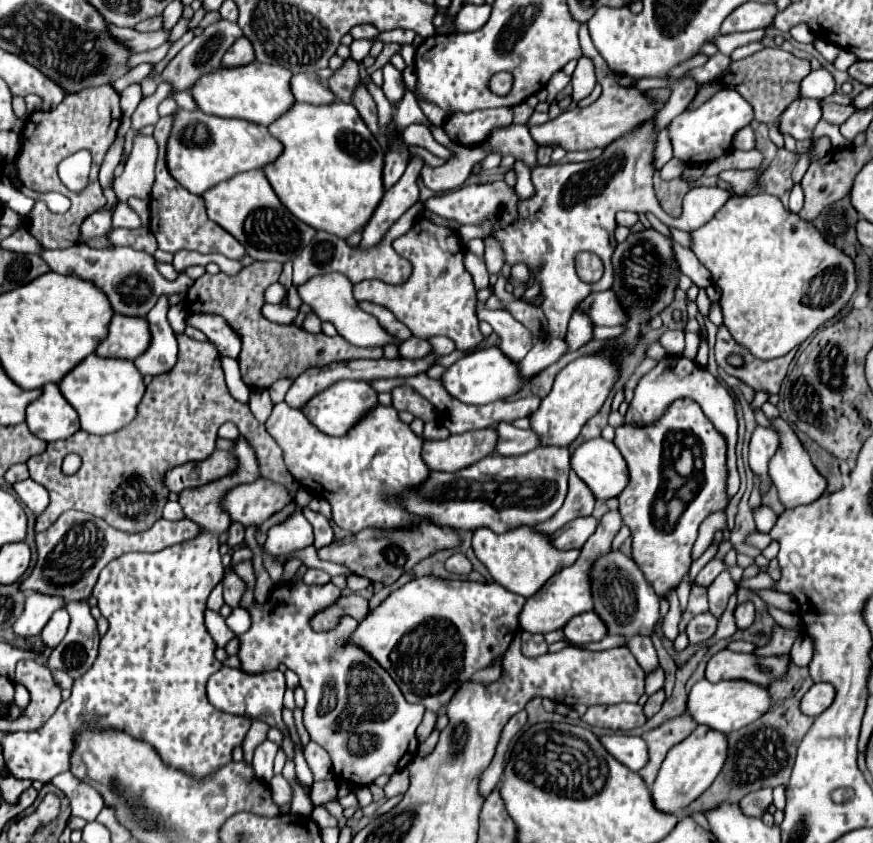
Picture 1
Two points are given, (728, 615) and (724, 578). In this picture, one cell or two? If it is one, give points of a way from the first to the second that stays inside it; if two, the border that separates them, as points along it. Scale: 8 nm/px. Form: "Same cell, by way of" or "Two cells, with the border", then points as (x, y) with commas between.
Two cells, with the border (718, 619), (723, 615), (730, 596), (737, 592)

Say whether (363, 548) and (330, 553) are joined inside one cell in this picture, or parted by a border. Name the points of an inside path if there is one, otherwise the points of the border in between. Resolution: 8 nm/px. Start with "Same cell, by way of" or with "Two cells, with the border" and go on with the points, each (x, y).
Same cell, by way of (347, 549)

